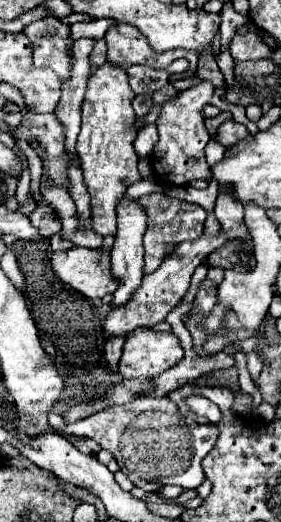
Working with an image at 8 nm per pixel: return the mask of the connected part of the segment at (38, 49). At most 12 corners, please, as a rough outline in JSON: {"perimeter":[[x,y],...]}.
{"perimeter":[[59,18],[25,26],[33,66],[71,74],[71,26]]}

